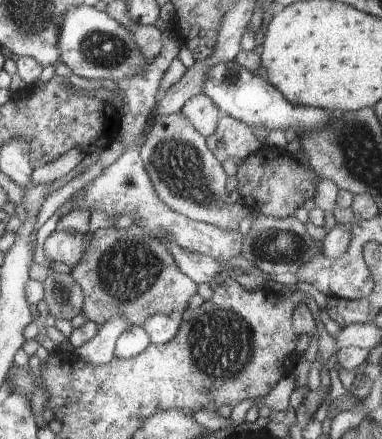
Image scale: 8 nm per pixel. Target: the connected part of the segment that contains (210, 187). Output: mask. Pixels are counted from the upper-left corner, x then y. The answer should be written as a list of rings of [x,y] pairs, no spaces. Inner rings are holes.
[[[183,112],[169,114],[153,125],[141,155],[159,198],[176,213],[229,232],[239,232],[239,222],[250,216],[251,210],[241,201],[229,202],[230,193],[226,190],[229,176],[221,161],[207,148],[206,138],[195,130]]]

